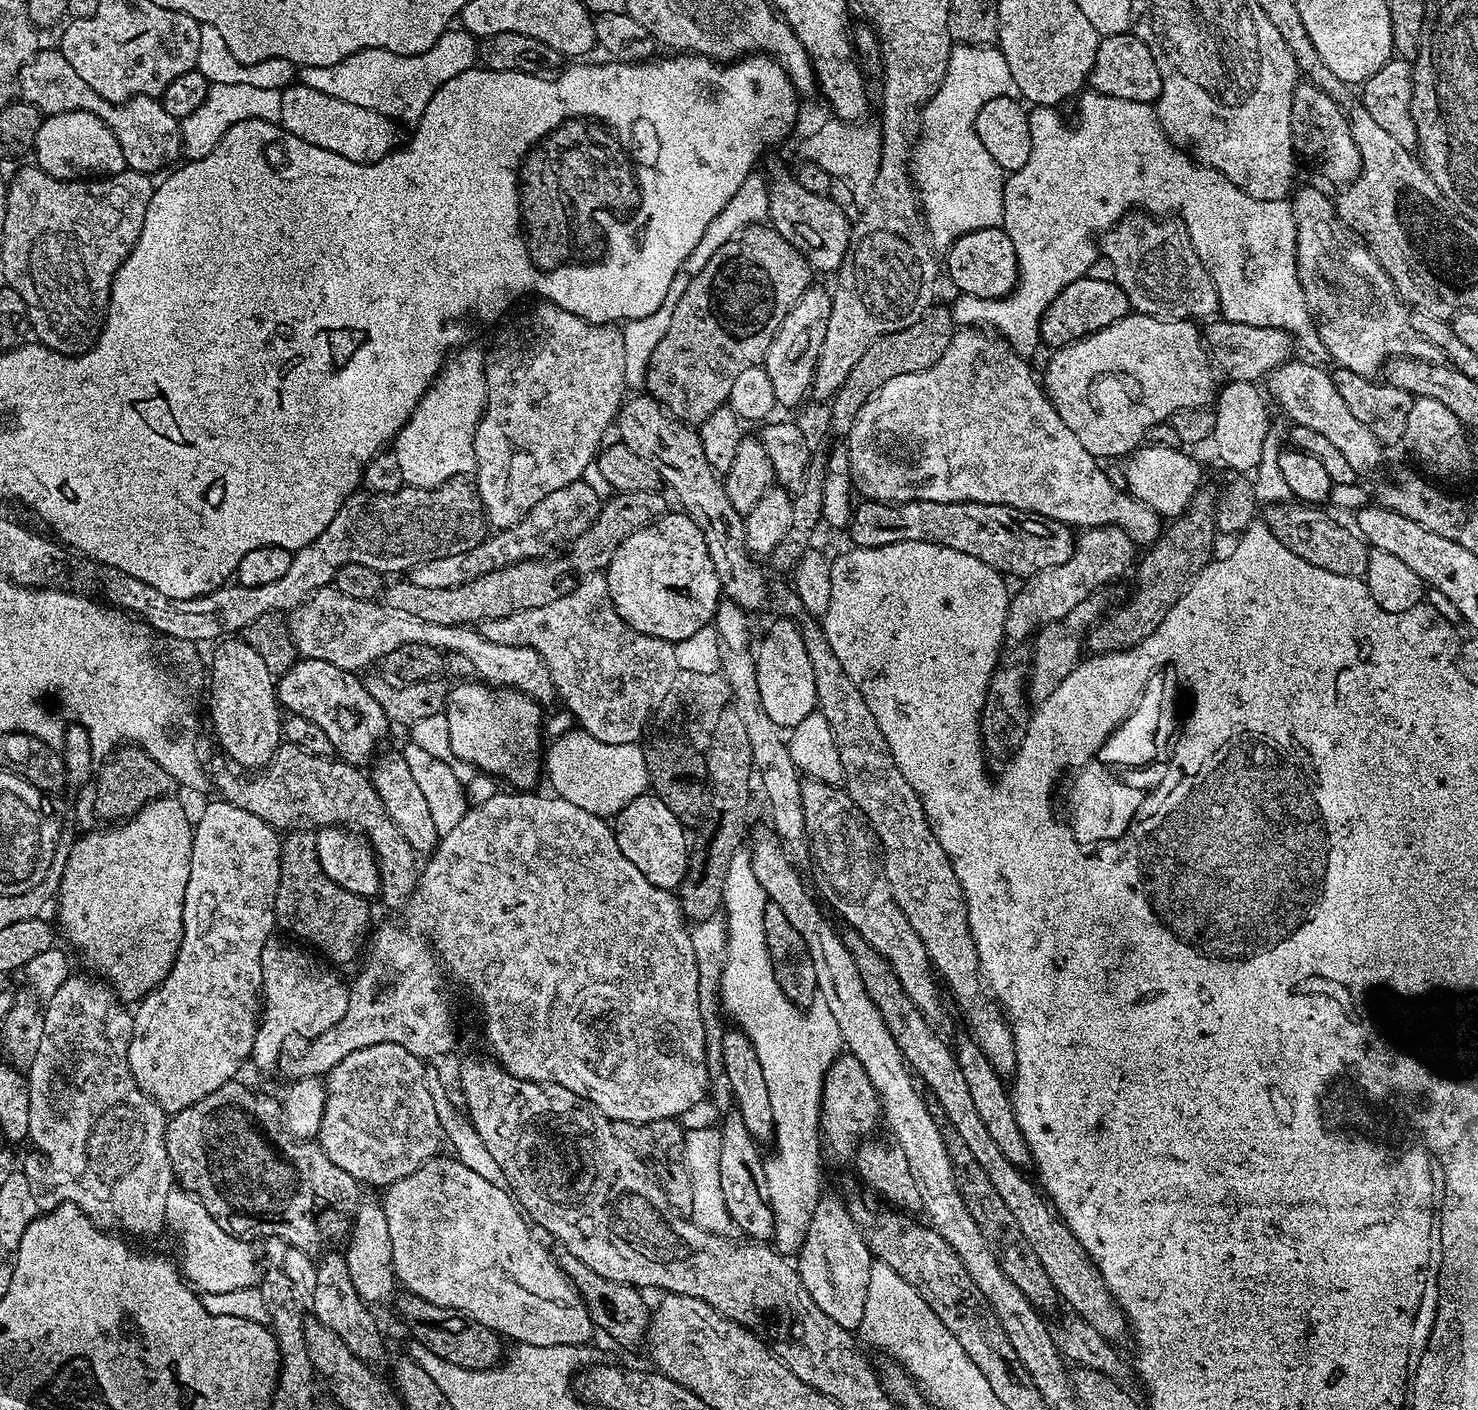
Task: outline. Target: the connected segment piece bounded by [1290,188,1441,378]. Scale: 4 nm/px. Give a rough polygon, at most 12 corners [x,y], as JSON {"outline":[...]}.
{"outline":[[1290,200],[1298,278],[1323,351],[1360,378],[1439,361],[1368,250],[1332,241],[1333,201]]}

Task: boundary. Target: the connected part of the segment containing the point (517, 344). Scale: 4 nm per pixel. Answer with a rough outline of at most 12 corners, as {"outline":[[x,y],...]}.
{"outline":[[536,302],[484,358],[493,529],[593,467],[626,346]]}

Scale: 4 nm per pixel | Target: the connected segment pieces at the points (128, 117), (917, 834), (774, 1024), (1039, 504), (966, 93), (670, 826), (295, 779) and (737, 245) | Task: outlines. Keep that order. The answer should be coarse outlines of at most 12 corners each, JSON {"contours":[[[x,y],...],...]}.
{"contours":[[[55,47],[37,51],[18,96],[48,116],[94,113],[133,172],[181,159],[180,121],[157,97],[90,90]],[[805,618],[816,706],[894,902],[1000,1077],[1018,1059],[964,891],[862,690]],[[750,862],[726,875],[721,1005],[761,1064],[835,1063],[838,1022],[784,996],[770,903]],[[980,326],[846,437],[864,496],[1151,546],[1029,361]],[[961,44],[910,156],[933,249],[1004,223],[1006,174],[978,142],[1019,97],[999,47]],[[655,794],[614,817],[618,850],[659,888],[679,889],[686,826]],[[284,742],[223,795],[277,830],[347,825],[401,907],[418,853],[371,779]],[[767,223],[671,305],[647,391],[700,425],[813,283]]]}

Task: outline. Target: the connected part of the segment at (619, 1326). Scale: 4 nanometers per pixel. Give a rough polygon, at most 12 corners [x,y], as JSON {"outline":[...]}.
{"outline":[[574,1254],[558,1263],[616,1344],[645,1343],[650,1304],[631,1284],[604,1278]]}

